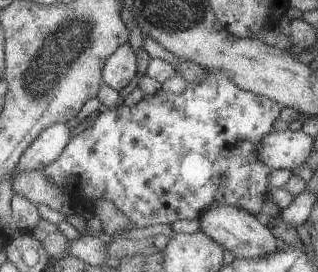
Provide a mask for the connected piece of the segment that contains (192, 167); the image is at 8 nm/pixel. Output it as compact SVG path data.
M206 70L205 76L200 82L196 82L196 80L194 82L186 81L186 88L182 88L180 94L172 94L172 92L164 92L164 90L160 89L155 94L152 94L152 96L148 94L144 95L133 106L122 104L114 108L114 110L99 113L96 120L93 121L94 124L70 138L68 144L61 151L60 156L56 160L48 162L41 169L41 172L44 174L44 178L48 178L54 186L59 186L64 190L66 196L69 196L71 199L74 197L72 190L74 190L74 185L76 184L82 198L88 198L92 201L96 200L96 198L108 200L117 210L120 210L121 214L125 214L130 222L134 222L134 227L138 229L152 226L153 224L172 225L176 220L198 219L204 211L216 205L234 206L247 210L249 214L261 218L264 204L267 202L267 188L270 186L268 175L273 169L268 168L266 164L260 162L258 150L260 148L260 140L274 130L273 123L279 119L280 110L282 110L282 106L278 103L262 96L256 96L252 92L240 90L228 78L228 74L224 74L222 70Z

